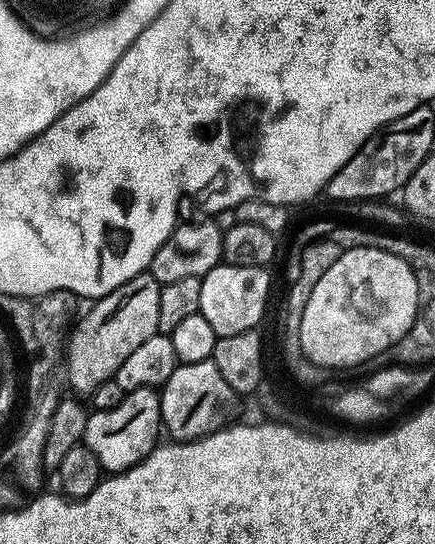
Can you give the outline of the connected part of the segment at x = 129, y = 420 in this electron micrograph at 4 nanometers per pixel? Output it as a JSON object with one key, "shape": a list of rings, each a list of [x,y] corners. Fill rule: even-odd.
{"shape":[[[151,387],[127,392],[124,399],[114,409],[92,411],[88,417],[83,446],[89,447],[98,457],[101,468],[108,473],[129,471],[143,461],[158,446],[156,439],[162,435],[160,418],[160,391]]]}

